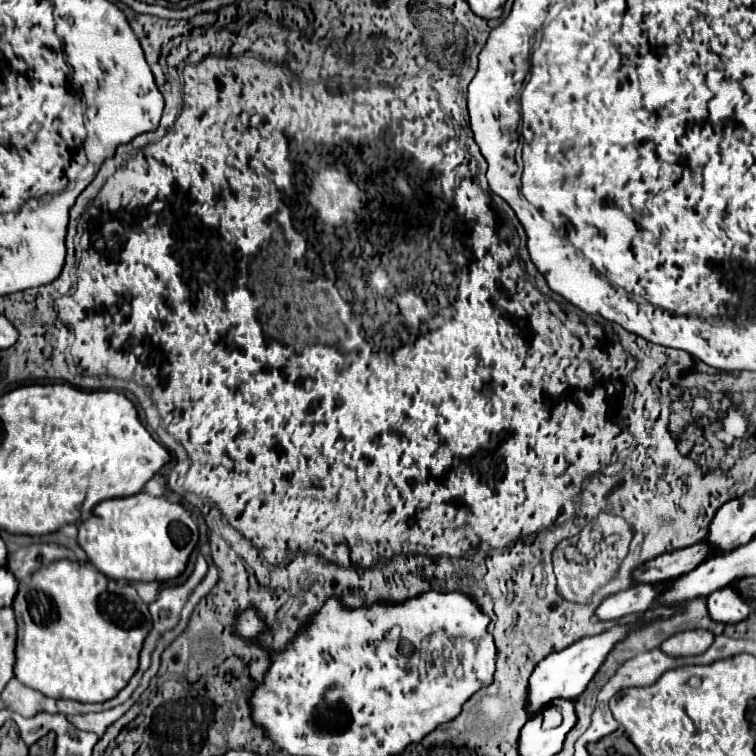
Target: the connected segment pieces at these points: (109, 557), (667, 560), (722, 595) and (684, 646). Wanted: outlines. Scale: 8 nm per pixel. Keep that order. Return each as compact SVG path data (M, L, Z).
M142 491L96 505L92 517L78 525L78 543L90 561L110 579L168 581L186 569L198 545L198 525L182 503L152 497Z
M706 541L696 543L688 549L678 549L674 553L660 555L660 557L648 561L646 565L642 565L640 569L636 569L634 581L636 583L640 583L640 581L670 581L670 579L682 577L684 573L696 569L696 565L700 565L710 555L712 555L712 549Z
M728 587L708 595L706 603L710 619L718 623L736 623L752 613L752 605L744 605L744 601L740 601L740 597L736 597L736 593L732 593Z
M694 629L694 631L682 631L666 639L660 649L670 655L670 657L688 657L688 655L700 655L712 645L714 635L704 629Z

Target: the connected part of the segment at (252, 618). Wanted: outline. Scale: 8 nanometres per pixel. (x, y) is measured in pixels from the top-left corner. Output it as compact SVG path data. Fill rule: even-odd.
M252 609L250 611L244 611L244 615L240 615L238 631L244 637L256 637L262 631L262 623L260 623L260 619L256 619L256 615L254 615Z

